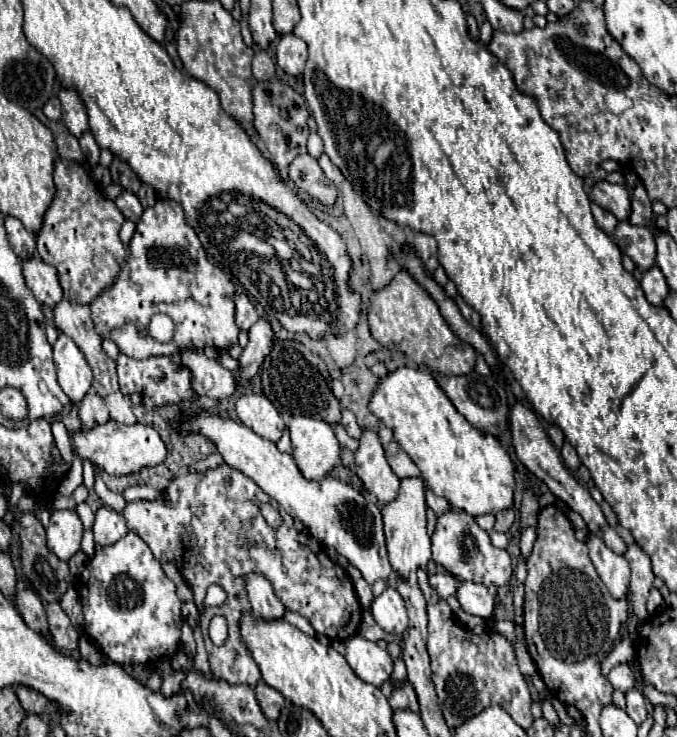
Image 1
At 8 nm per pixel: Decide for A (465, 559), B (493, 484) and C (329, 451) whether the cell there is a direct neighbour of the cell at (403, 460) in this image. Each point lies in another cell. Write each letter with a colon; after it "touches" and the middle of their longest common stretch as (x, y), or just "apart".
A: apart
B: touches (402, 450)
C: apart

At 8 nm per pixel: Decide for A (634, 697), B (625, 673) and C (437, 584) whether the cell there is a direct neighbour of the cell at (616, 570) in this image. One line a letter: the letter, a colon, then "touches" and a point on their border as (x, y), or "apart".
A: apart
B: apart
C: apart

